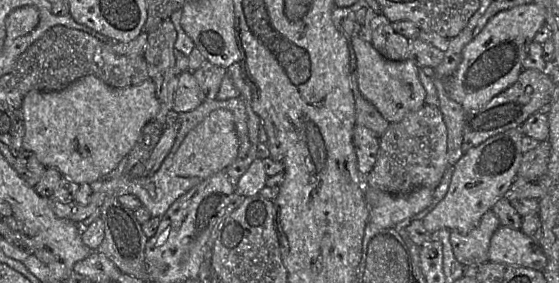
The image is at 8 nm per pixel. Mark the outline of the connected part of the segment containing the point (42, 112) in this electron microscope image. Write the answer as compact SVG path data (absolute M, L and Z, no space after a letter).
M86 75L59 91L32 90L24 96L20 109L25 127L22 147L34 153L46 168L57 169L64 178L77 184L91 184L114 170L129 154L144 126L154 121L159 109L156 86L150 78L138 85L116 88L94 75Z

